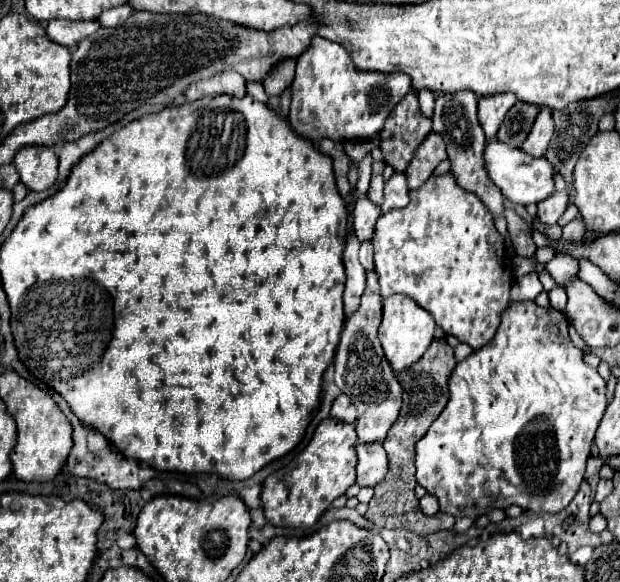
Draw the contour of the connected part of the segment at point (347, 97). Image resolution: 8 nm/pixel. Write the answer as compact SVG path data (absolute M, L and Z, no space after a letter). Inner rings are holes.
M316 38L310 50L300 56L296 66L288 122L298 136L310 142L318 142L322 138L336 142L366 140L382 130L384 120L390 116L396 102L400 102L400 98L404 98L410 90L412 86L406 74L358 72L340 44Z

